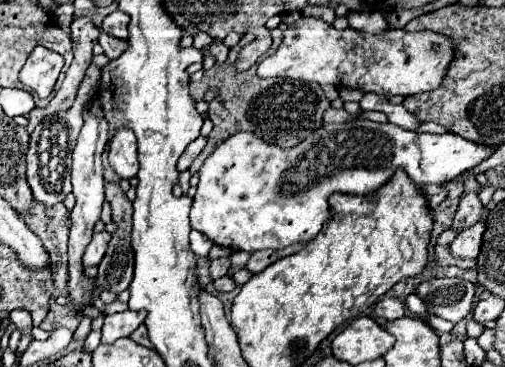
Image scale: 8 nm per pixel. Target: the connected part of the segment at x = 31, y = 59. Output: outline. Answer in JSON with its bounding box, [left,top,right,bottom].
[20,48,60,98]

